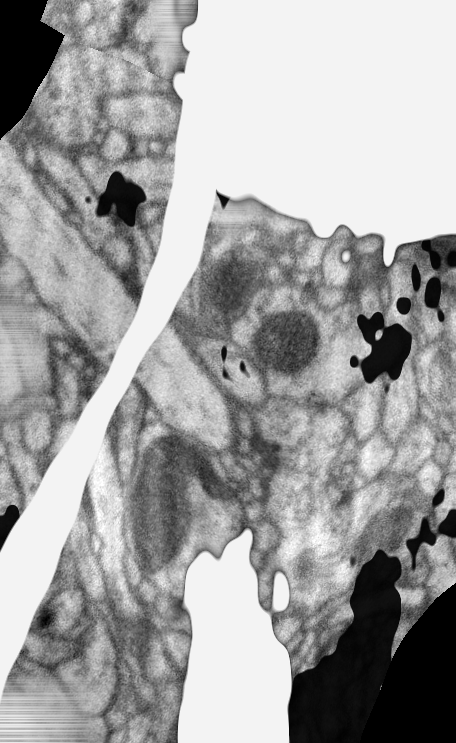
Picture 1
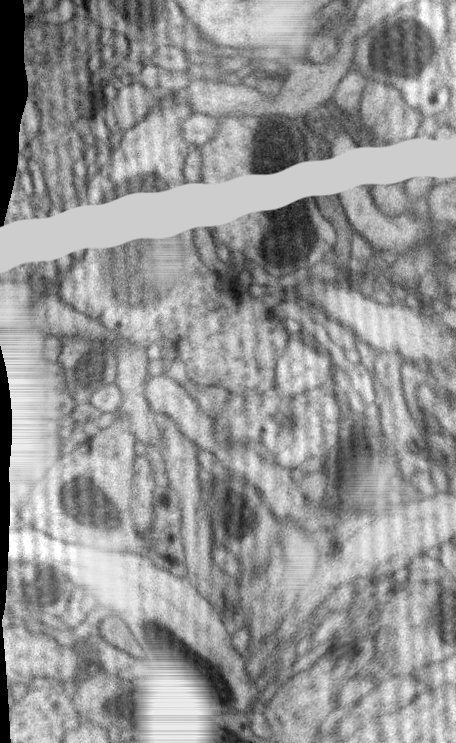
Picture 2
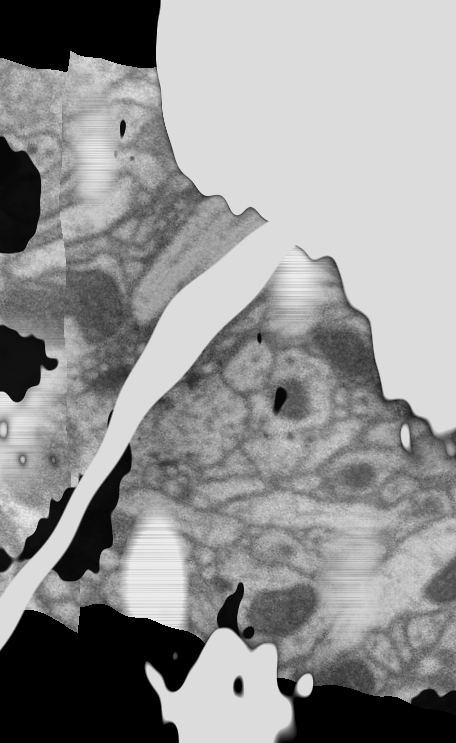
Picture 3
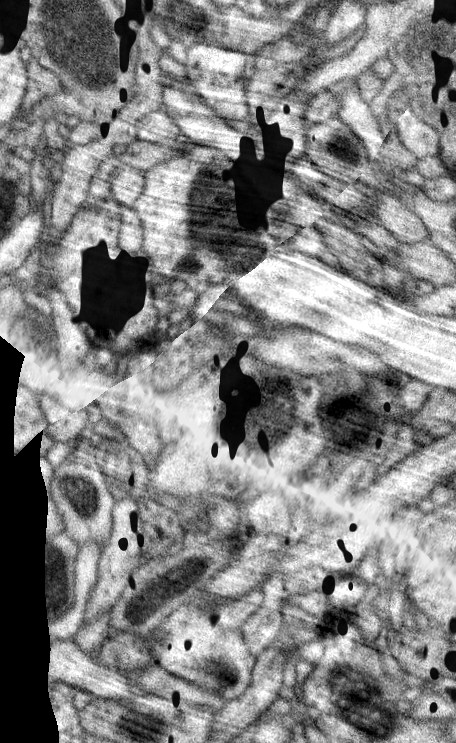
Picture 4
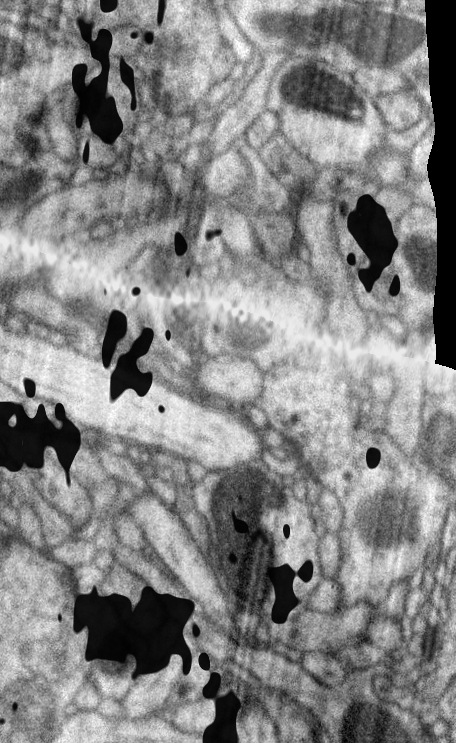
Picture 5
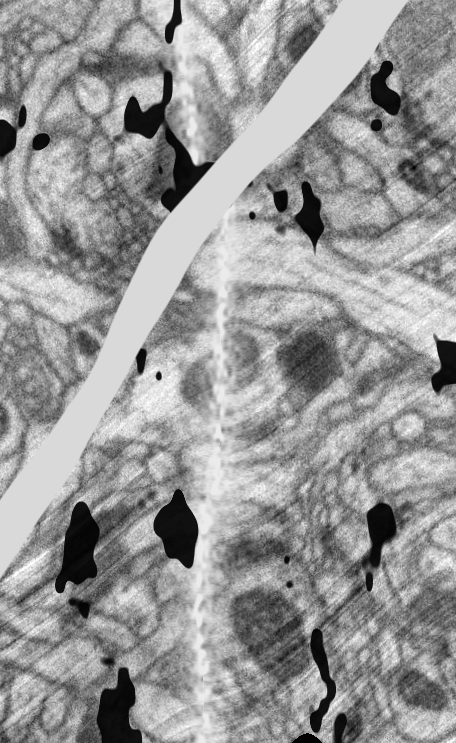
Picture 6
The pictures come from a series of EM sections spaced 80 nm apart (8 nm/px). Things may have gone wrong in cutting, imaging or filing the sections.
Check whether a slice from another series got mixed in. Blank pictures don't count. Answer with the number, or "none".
none

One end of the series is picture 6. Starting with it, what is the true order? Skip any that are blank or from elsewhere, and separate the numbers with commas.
6, 4, 1, 5, 3, 2

